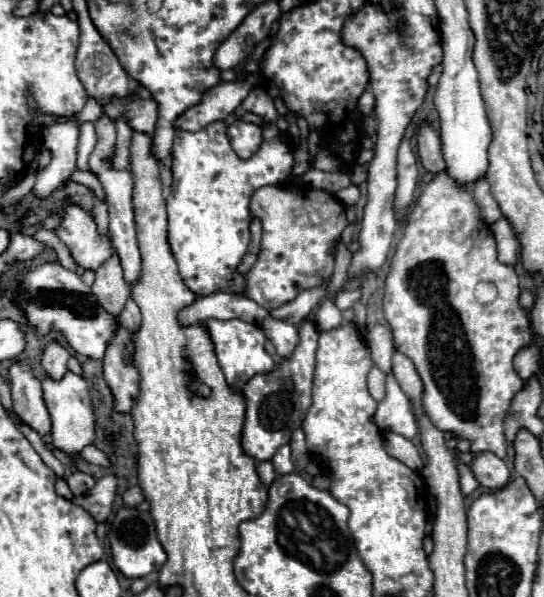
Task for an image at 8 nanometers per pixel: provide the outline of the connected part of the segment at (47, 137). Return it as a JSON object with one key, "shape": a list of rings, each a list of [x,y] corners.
{"shape":[[[59,122],[51,124],[43,132],[43,144],[53,154],[49,166],[45,166],[35,180],[31,190],[33,196],[45,200],[55,190],[65,186],[71,180],[71,174],[77,170],[77,142],[79,142],[79,122]]]}

